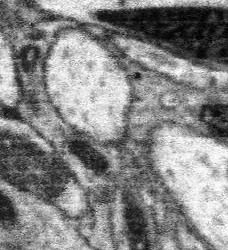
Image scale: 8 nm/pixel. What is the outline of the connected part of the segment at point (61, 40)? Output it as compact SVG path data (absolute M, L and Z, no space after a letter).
M74 27L58 31L56 39L51 43L46 59L44 59L44 83L51 104L56 107L60 117L67 121L78 133L89 139L102 139L104 143L118 145L126 137L126 115L132 101L133 87L128 73L118 62L109 45L92 36L92 34Z

